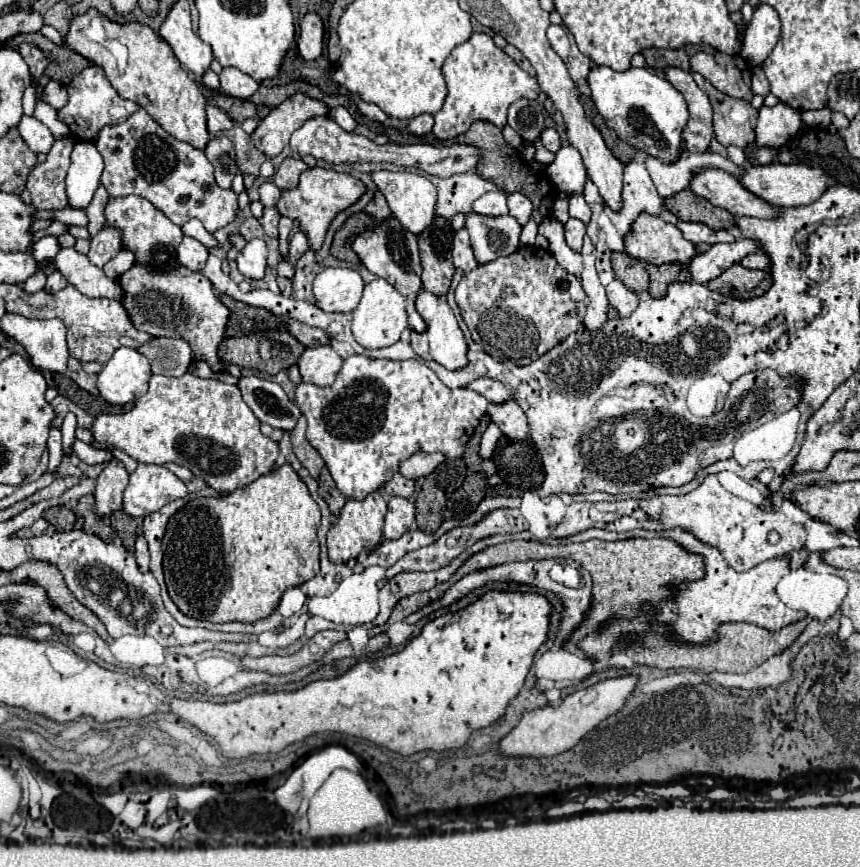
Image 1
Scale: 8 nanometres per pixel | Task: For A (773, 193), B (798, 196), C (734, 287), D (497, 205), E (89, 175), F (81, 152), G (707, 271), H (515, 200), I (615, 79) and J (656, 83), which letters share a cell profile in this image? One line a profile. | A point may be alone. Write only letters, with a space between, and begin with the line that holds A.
A B
C
D
E F
G
H
I J

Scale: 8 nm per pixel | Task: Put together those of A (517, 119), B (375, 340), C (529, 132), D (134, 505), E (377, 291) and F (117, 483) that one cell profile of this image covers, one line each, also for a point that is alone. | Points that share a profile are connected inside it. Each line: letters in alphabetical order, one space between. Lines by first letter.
A C
B E
D
F

